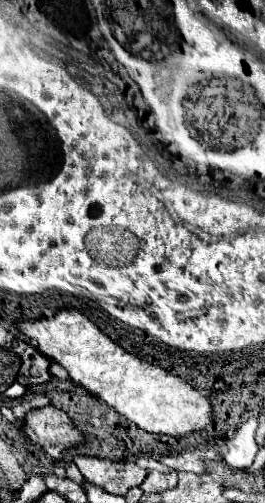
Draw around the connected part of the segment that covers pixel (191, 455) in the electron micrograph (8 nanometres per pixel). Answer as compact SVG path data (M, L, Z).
M193 450L193 452L183 452L177 456L165 456L159 458L159 462L163 462L169 468L185 470L185 472L195 472L195 474L205 474L205 460L215 460L215 462L223 462L223 456L217 450Z

